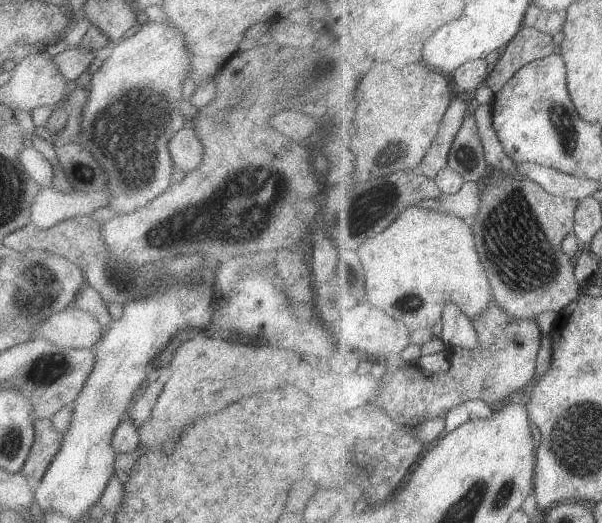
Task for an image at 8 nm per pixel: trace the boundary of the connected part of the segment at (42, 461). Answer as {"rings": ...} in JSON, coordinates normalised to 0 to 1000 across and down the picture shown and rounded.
{"rings":[[[56,799],[55,851],[32,904],[66,918],[83,881],[96,868],[103,843],[105,830],[86,815],[80,799]]]}

